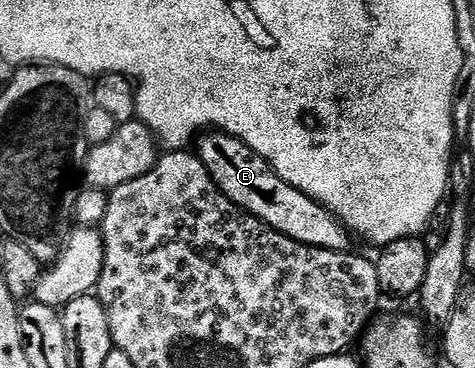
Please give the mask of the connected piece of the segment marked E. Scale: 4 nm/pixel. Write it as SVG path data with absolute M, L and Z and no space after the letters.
M218 130L200 135L198 140L199 161L205 166L205 170L209 170L213 182L217 182L225 198L229 198L237 206L241 206L249 214L268 224L273 230L293 238L293 242L338 252L352 251L352 233L343 227L339 217L334 216L324 204L318 204L301 190L289 186L289 182L281 179L271 169L269 162L261 158L261 154L245 146L245 142L241 142L236 136L229 135L228 132Z

